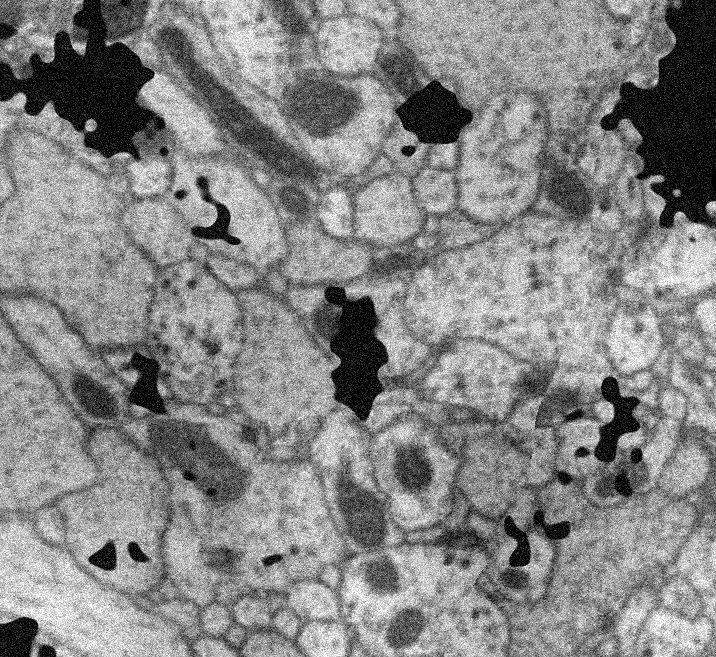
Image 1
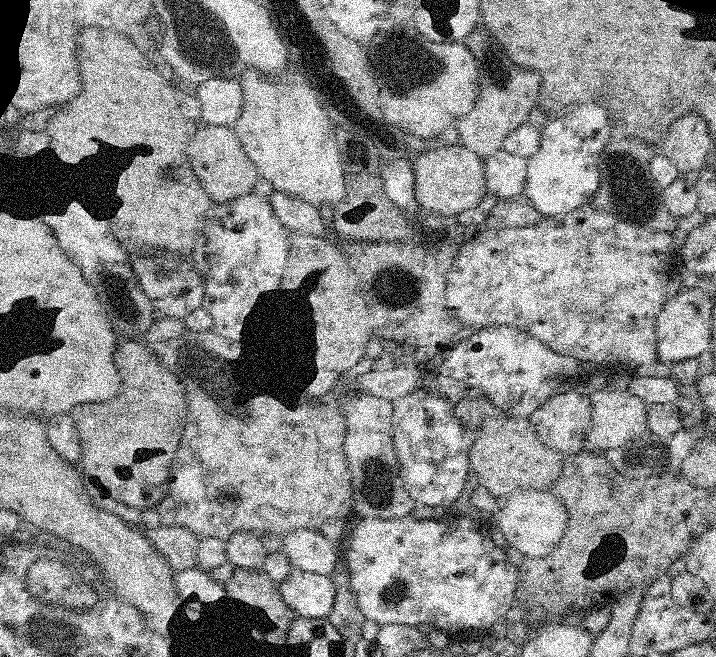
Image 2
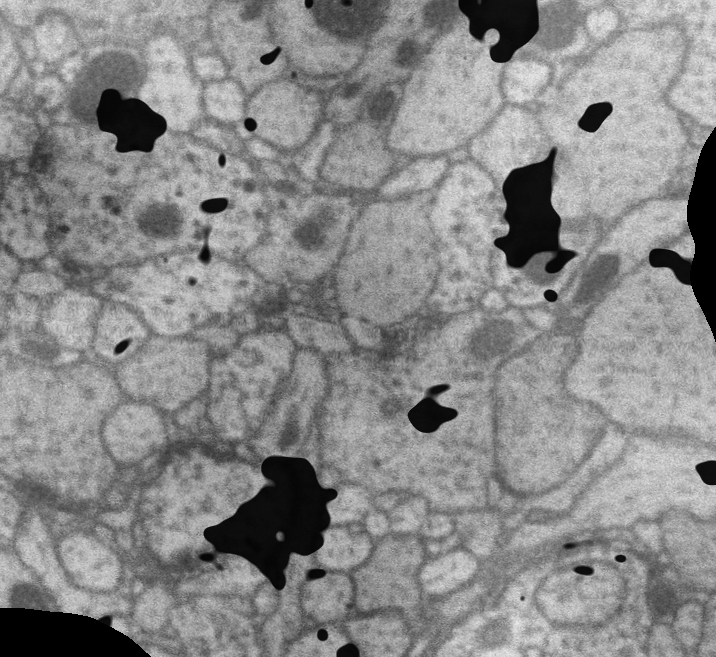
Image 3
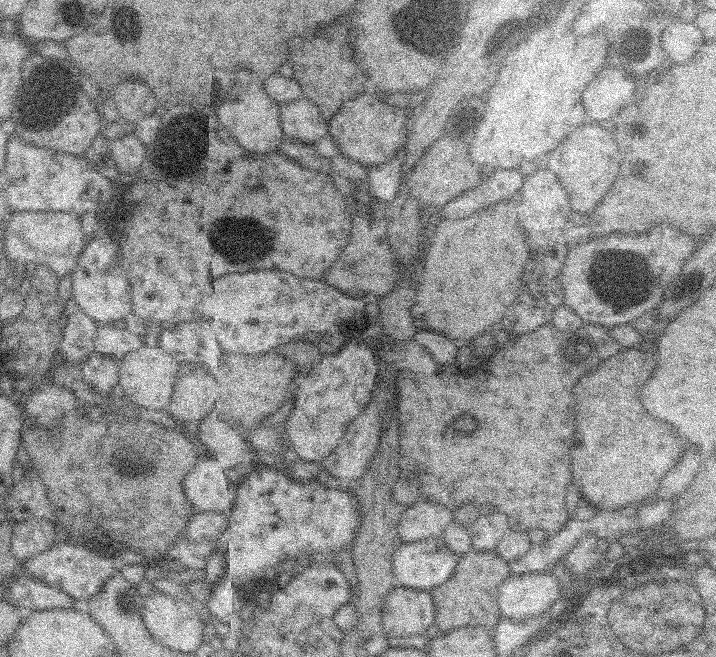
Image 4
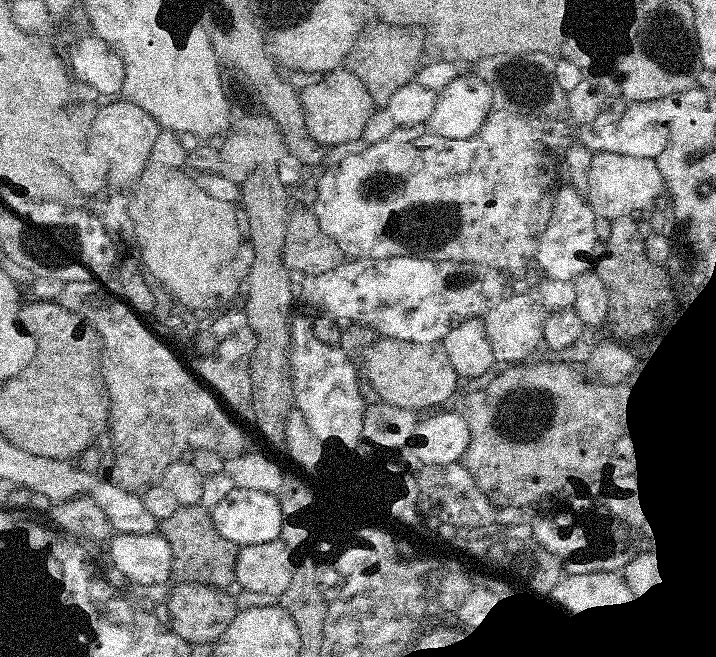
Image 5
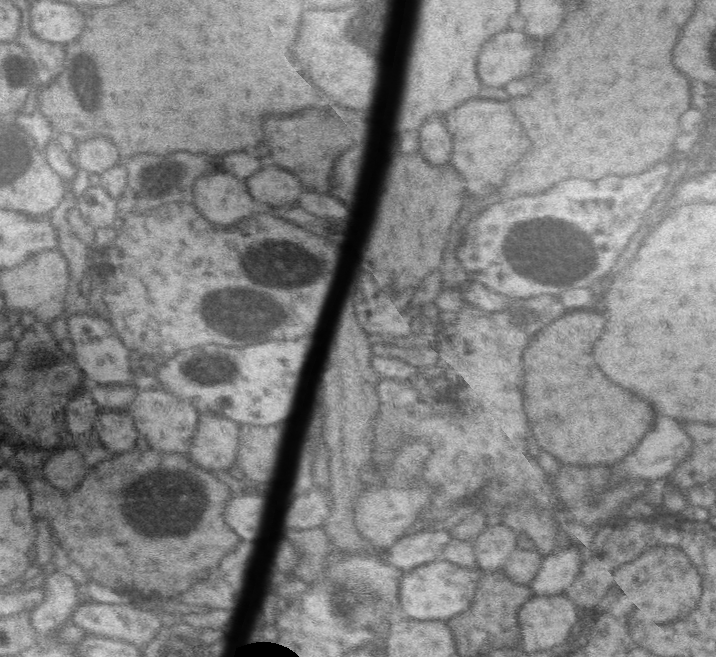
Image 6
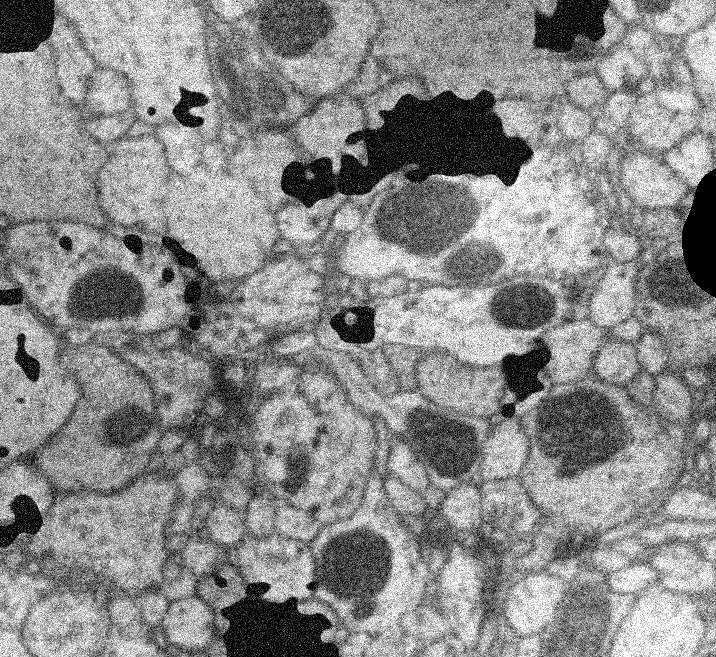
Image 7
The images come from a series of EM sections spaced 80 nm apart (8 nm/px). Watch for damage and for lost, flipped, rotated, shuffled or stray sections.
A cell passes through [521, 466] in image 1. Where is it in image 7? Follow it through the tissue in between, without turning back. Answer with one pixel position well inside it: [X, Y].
[444, 381]

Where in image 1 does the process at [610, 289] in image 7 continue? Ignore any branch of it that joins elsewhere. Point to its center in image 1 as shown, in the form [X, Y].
[634, 337]

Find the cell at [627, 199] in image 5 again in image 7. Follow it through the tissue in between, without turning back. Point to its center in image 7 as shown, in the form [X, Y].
[650, 184]

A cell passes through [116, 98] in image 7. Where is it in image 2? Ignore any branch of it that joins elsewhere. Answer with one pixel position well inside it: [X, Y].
[219, 101]

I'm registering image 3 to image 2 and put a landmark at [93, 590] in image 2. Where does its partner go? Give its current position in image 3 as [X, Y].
[550, 588]

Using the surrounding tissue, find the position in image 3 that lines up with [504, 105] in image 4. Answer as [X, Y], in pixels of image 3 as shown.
[426, 85]

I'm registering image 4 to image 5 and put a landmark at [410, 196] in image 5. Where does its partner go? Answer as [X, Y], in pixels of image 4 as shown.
[260, 210]

